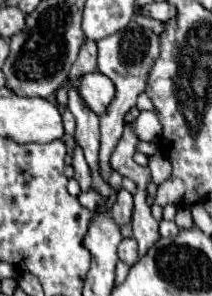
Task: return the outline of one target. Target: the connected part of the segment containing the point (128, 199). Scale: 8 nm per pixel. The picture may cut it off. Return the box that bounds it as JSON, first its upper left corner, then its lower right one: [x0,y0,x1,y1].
[112,189,134,227]

